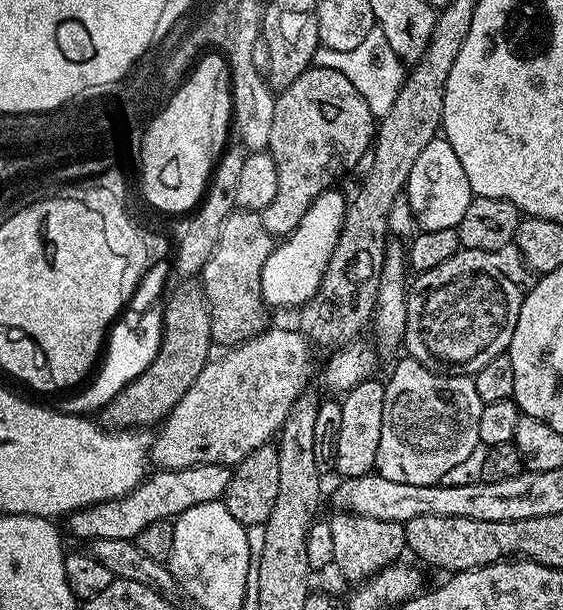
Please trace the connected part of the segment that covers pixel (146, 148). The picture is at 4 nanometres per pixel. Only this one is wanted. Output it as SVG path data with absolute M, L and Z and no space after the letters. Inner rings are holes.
M208 52L195 63L189 73L186 84L178 88L174 100L163 103L152 114L150 121L143 127L143 137L139 139L140 148L140 190L144 198L156 210L165 210L168 214L187 215L196 209L204 191L208 188L208 179L226 149L230 138L232 120L232 75L228 68L228 59L220 52Z

